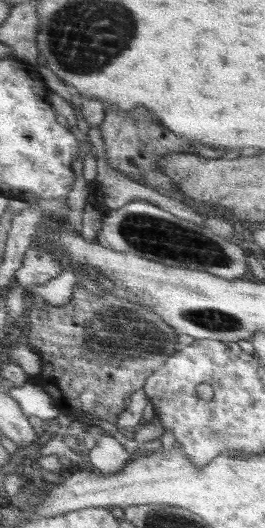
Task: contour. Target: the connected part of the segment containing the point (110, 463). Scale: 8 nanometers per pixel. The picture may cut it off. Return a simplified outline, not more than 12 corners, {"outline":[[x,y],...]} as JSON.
{"outline":[[106,432],[89,455],[96,470],[121,472],[135,457]]}

